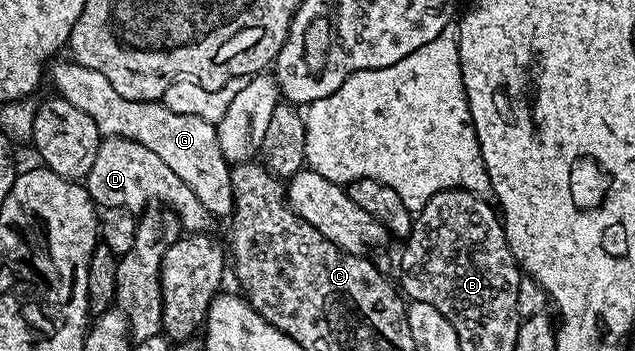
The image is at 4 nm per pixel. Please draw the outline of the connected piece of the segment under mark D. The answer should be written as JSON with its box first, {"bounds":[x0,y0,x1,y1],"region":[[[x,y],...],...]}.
{"bounds":[83,136,215,233],"region":[[[106,136],[102,139],[99,150],[95,154],[95,162],[91,162],[91,170],[83,181],[85,189],[98,209],[122,208],[134,214],[140,214],[150,204],[164,204],[179,218],[182,229],[186,233],[208,233],[215,217],[195,198],[195,192],[159,154],[147,150],[147,146],[139,146],[139,142],[128,140],[122,136]]]}

